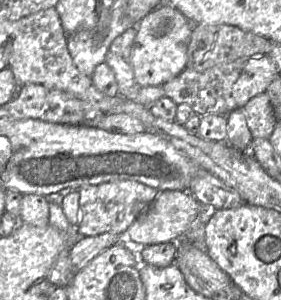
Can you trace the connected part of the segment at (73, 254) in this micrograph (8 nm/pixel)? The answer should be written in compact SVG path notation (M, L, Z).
M111 233L80 237L68 249L71 263L78 271L101 252L118 243L122 238L122 236Z

